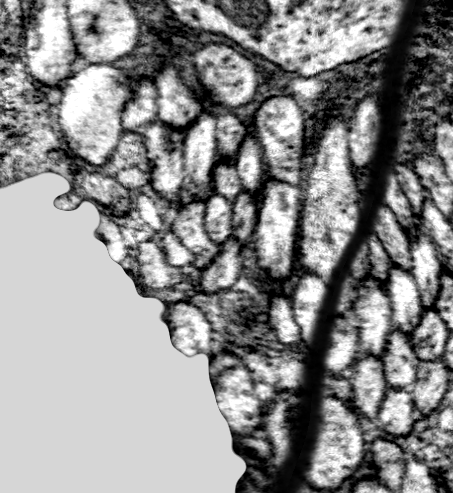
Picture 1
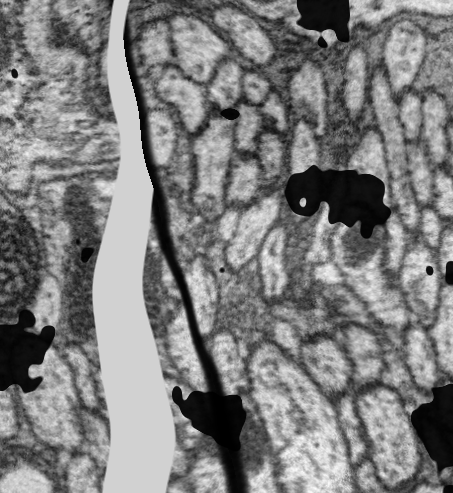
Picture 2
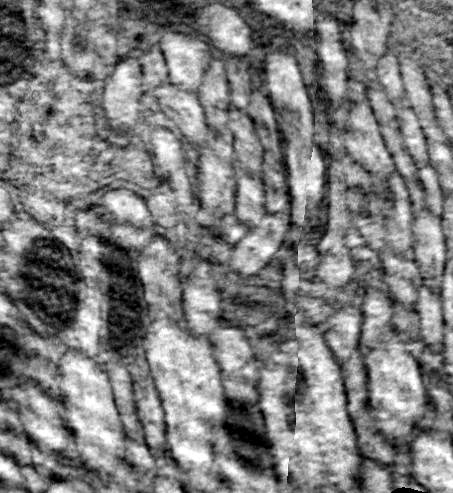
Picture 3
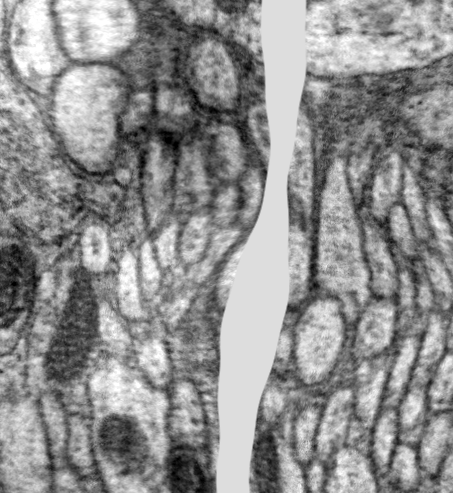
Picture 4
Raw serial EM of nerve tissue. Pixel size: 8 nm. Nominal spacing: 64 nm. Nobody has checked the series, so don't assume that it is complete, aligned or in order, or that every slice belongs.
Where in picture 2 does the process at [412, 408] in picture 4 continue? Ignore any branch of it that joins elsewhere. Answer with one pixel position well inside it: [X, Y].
[449, 334]

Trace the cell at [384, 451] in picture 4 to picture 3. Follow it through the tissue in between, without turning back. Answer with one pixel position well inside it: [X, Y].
[431, 314]

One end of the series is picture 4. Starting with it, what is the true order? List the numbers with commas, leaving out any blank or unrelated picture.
4, 1, 3, 2

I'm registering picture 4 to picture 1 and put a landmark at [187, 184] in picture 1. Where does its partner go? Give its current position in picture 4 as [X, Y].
[177, 181]

